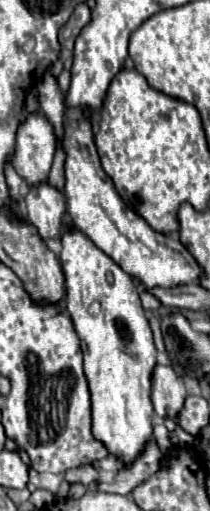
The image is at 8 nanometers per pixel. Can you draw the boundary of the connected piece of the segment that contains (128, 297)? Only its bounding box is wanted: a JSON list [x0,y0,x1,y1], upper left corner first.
[60,221,156,463]

